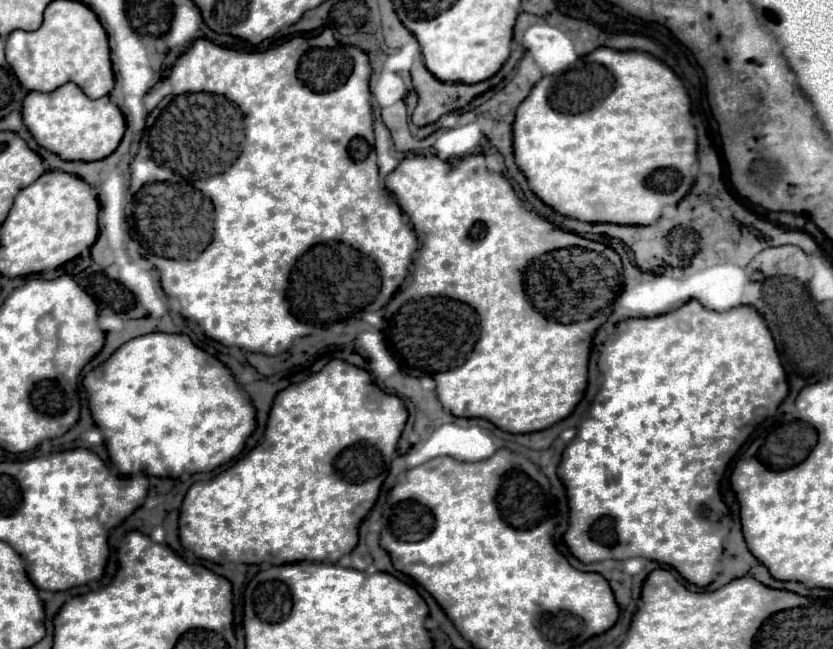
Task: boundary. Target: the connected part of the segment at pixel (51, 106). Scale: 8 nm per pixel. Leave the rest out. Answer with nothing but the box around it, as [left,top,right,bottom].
[22,82,126,160]

